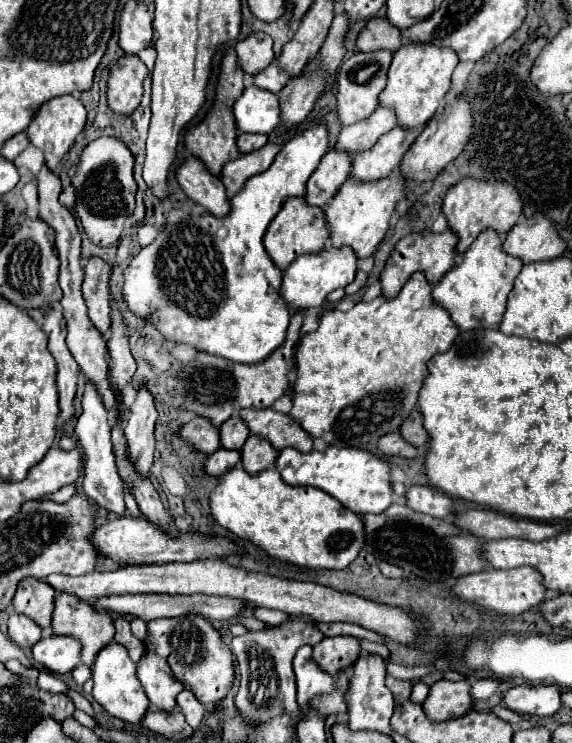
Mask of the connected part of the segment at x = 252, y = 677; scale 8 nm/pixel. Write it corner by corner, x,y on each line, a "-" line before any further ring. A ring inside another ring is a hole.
293,614
279,626
269,626
257,632
245,632
231,642
235,660
241,672
241,686
235,696
237,712
251,722
263,722
277,714
297,714
297,686
293,674
293,656
303,644
317,644
325,636
319,632
317,622
305,614

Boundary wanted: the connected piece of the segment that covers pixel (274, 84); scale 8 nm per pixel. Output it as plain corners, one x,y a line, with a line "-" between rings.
273,62
269,68
265,68
263,72
255,74
255,84
259,88
265,88
265,90
271,90
271,92
279,92
287,84
289,78
291,76
285,70
277,68
277,64

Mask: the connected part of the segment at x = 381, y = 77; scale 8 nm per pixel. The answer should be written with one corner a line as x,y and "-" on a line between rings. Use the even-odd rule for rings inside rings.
377,50
377,52
357,52
351,58
343,60
343,64
339,66
339,92
337,92
337,112
343,126
365,120
379,108
379,94
387,84
391,56
393,54
389,50

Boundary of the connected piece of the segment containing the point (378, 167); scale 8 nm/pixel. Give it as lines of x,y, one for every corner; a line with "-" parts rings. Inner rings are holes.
393,128
383,134
369,150
357,152
353,156
353,176
357,180
379,180
397,170
401,158
415,142
417,132
405,132
403,128

